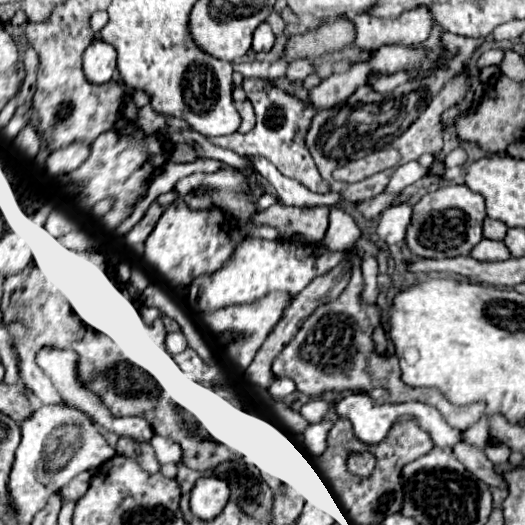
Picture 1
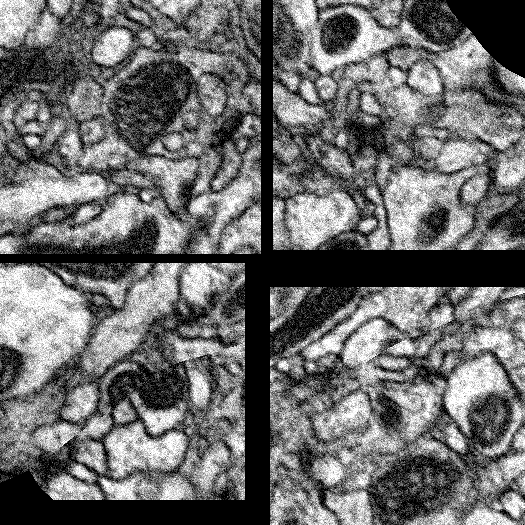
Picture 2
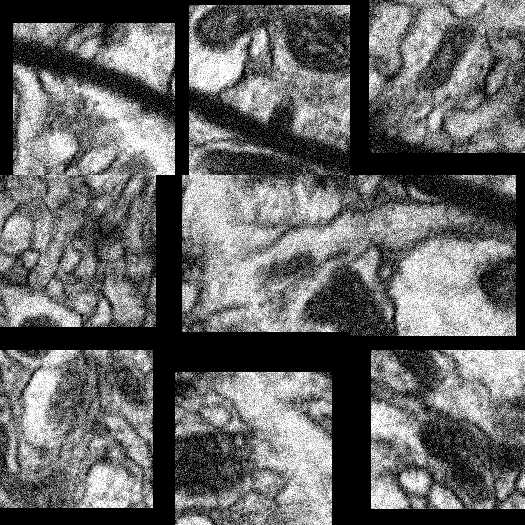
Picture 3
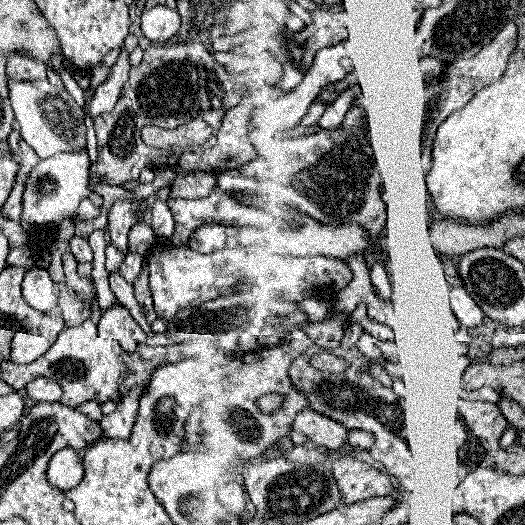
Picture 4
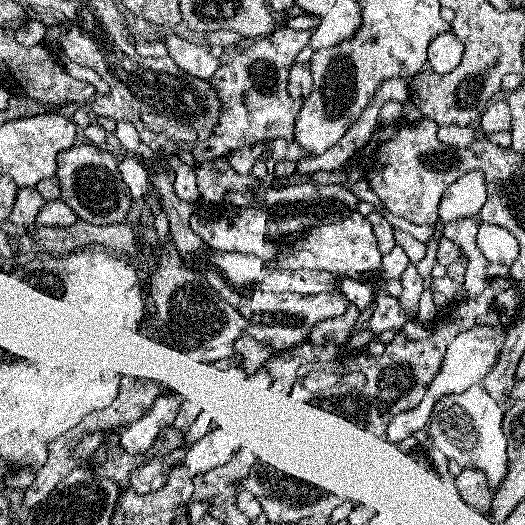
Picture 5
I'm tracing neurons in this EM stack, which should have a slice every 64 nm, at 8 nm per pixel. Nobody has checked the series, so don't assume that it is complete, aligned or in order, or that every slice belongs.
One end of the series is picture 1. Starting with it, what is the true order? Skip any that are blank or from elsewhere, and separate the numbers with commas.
1, 5, 4, 3, 2

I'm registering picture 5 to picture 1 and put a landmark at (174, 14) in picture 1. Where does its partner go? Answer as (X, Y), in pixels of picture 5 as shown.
(369, 0)

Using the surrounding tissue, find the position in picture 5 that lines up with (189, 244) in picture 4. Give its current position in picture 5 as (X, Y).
(332, 278)

